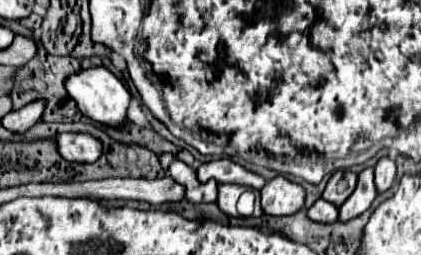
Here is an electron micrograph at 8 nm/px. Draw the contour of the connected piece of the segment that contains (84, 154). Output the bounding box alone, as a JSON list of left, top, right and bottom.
[56,134,102,162]

